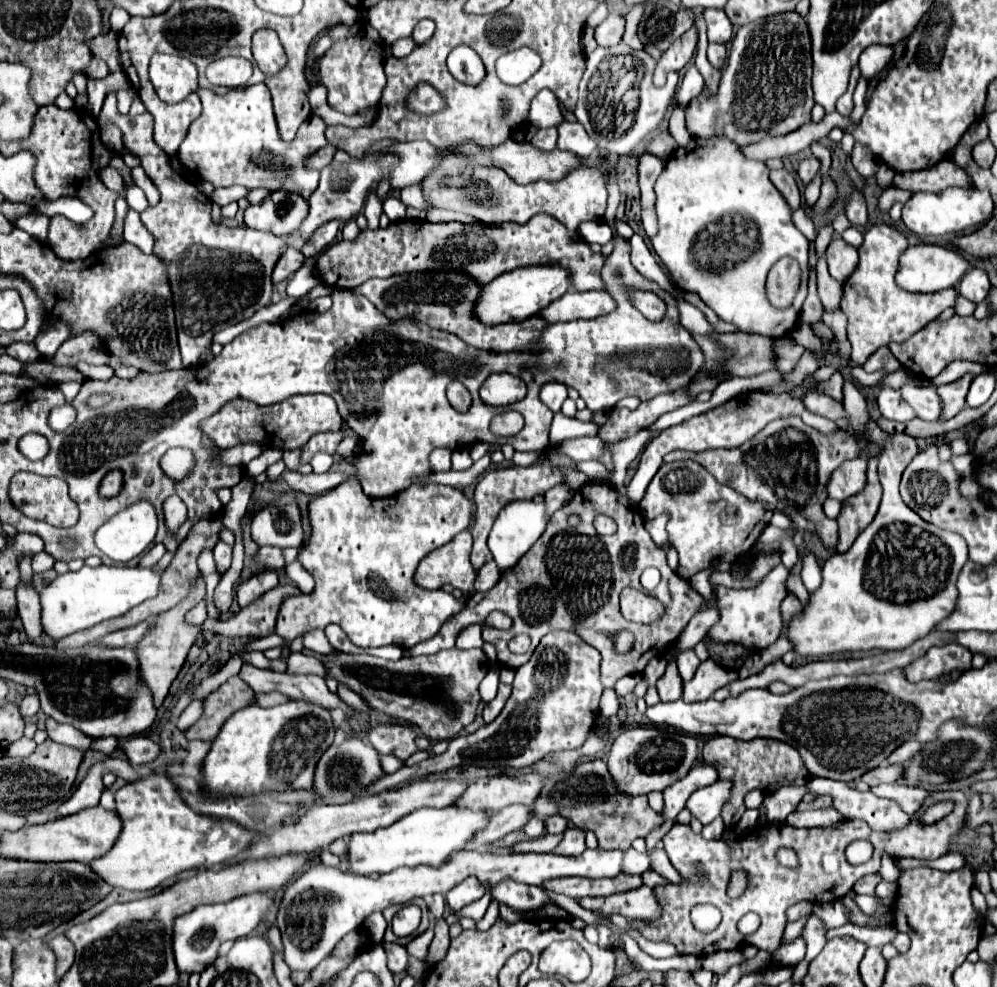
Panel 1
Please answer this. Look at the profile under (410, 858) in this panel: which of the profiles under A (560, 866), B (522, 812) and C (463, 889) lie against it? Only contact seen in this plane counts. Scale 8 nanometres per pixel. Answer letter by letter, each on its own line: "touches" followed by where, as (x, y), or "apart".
A: touches (424, 864)
B: touches (480, 830)
C: apart

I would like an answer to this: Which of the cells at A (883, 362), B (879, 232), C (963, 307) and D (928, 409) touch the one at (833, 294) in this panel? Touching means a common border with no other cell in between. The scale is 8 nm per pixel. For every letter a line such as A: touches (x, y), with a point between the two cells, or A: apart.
A: apart
B: touches (841, 295)
C: apart
D: apart

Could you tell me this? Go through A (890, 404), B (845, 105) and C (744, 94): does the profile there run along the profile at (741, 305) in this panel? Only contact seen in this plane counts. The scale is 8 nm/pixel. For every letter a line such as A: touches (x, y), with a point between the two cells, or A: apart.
A: apart
B: apart
C: touches (721, 136)

